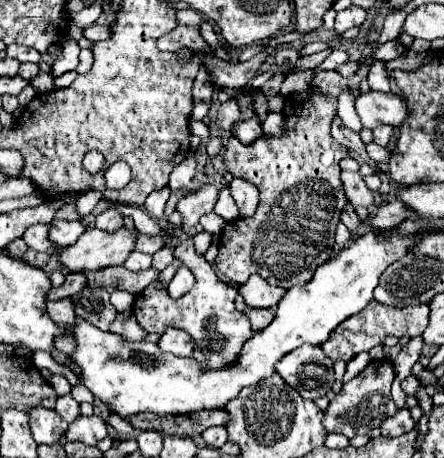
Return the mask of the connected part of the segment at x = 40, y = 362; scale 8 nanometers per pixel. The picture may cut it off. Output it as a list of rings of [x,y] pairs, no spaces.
[[[33,351],[33,364],[37,369],[46,368],[53,374],[60,374],[66,377],[71,386],[79,384],[79,379],[66,366],[58,364],[49,353],[45,351]]]

